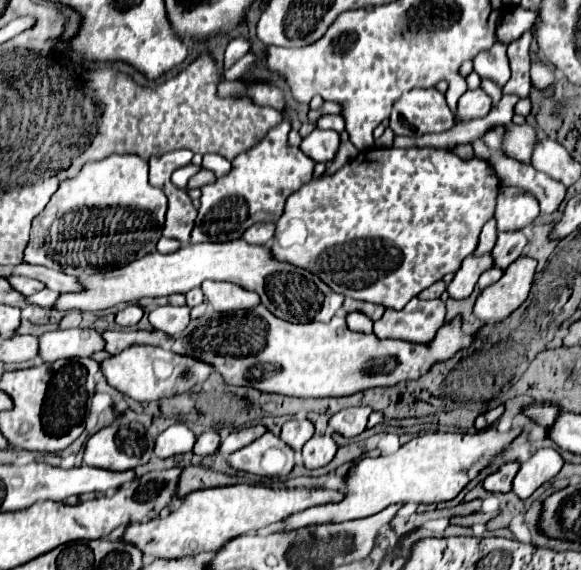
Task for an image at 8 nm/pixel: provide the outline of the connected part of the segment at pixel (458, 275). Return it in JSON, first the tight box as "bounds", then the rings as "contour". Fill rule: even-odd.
{"bounds":[446,255,490,299],"contour":[[[482,255],[482,257],[466,257],[466,261],[462,261],[460,269],[454,273],[454,279],[450,281],[450,285],[446,287],[448,295],[452,299],[466,299],[472,291],[474,285],[478,281],[478,277],[490,269],[490,255]]]}

